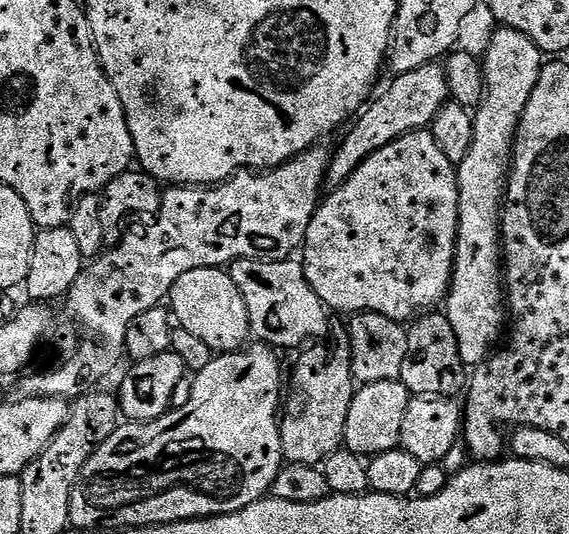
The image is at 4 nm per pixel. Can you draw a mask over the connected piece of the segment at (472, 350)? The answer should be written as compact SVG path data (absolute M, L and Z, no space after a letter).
M499 26L497 30L486 47L486 59L484 55L481 60L482 76L486 79L486 95L473 112L472 149L468 149L468 157L464 157L464 161L456 167L458 244L454 254L454 280L450 282L450 290L444 300L444 314L452 321L452 329L456 329L456 345L460 345L460 357L470 369L485 363L490 358L496 344L503 338L504 328L508 323L508 311L504 306L502 212L514 154L514 138L518 136L522 114L528 105L528 97L532 97L532 89L536 89L536 81L540 77L540 69L544 62L544 52L524 33L503 26Z

